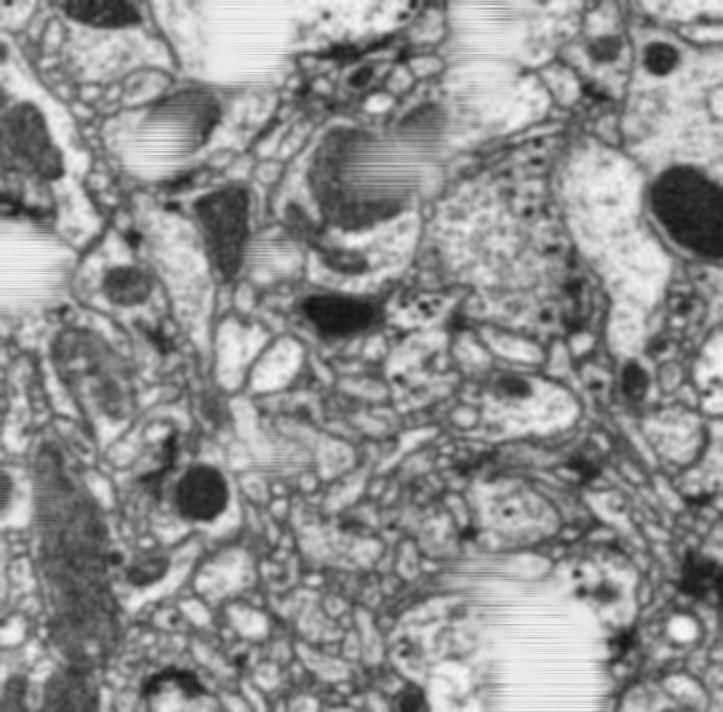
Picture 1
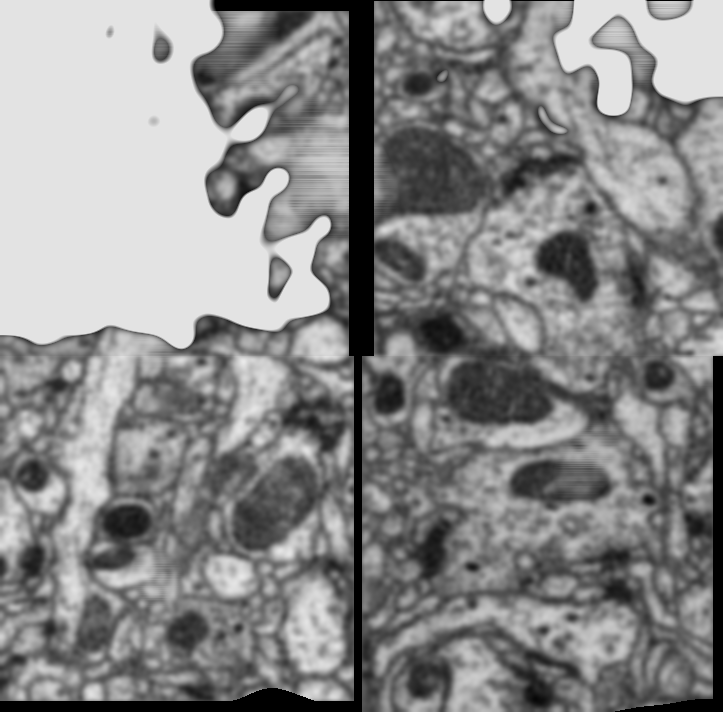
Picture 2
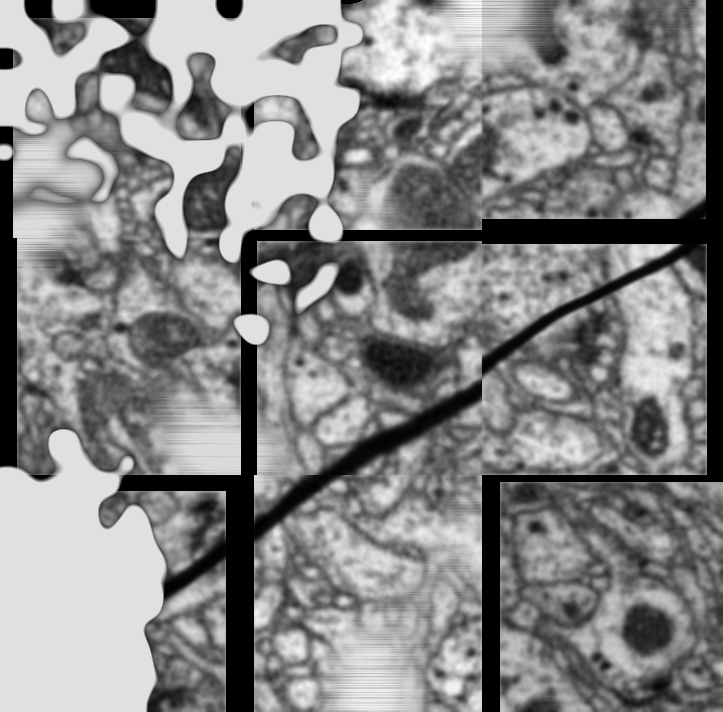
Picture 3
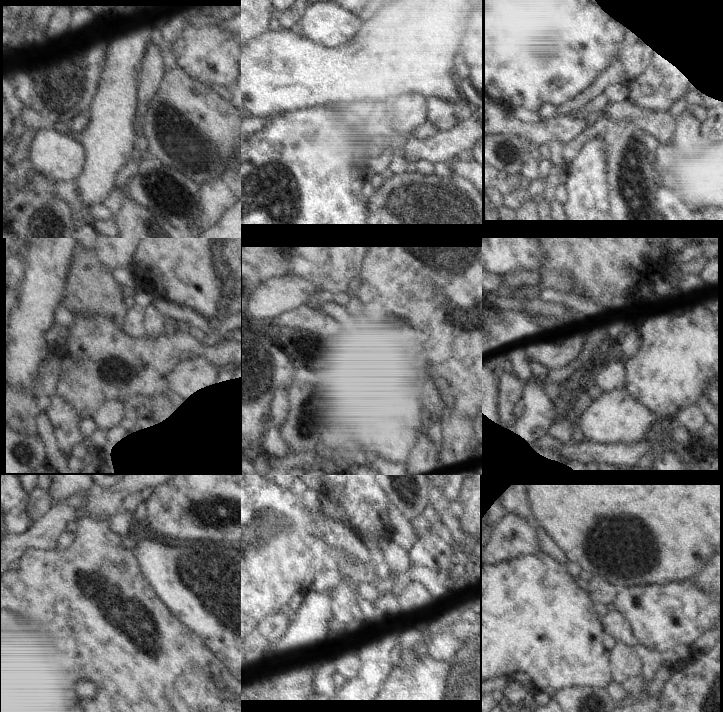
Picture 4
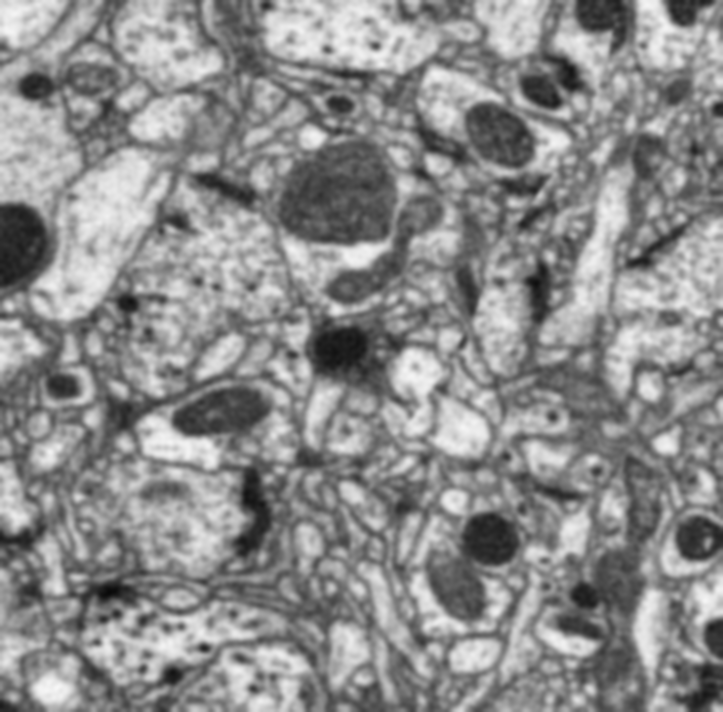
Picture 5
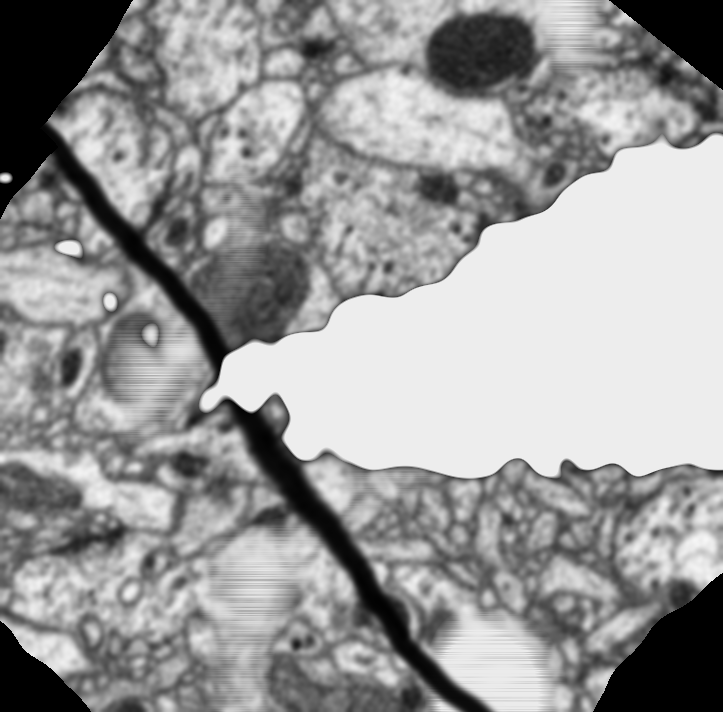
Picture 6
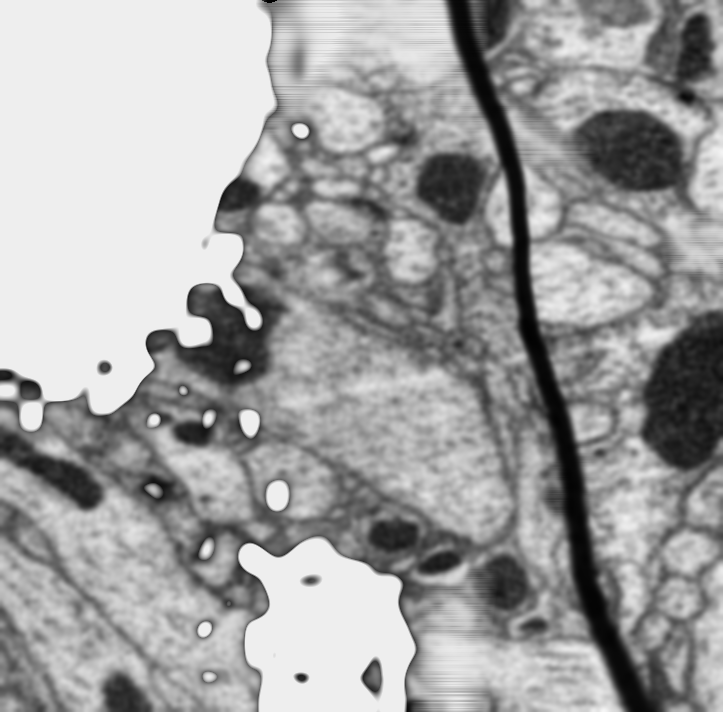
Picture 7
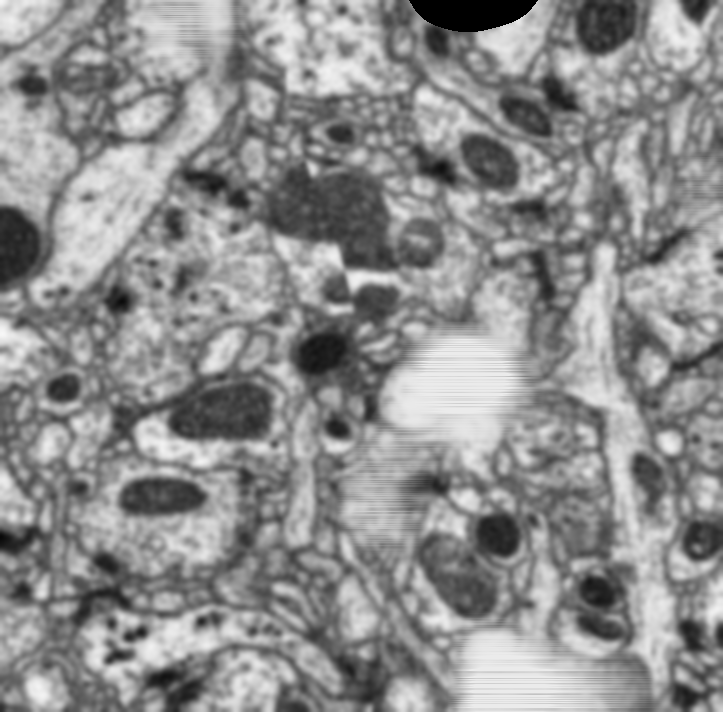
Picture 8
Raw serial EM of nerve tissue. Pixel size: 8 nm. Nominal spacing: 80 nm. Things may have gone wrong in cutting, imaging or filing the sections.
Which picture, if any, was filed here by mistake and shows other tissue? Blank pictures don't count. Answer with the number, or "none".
7

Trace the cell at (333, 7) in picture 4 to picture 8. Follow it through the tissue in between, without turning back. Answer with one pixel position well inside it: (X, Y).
(146, 115)

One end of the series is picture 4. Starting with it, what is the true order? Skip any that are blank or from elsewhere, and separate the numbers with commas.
4, 2, 8, 5, 6, 1, 3

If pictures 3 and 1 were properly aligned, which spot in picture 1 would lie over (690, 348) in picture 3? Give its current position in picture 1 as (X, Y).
(667, 306)

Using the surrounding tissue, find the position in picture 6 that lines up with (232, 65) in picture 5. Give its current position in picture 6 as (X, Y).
(185, 118)

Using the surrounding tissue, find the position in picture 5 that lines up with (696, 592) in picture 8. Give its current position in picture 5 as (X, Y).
(687, 594)

